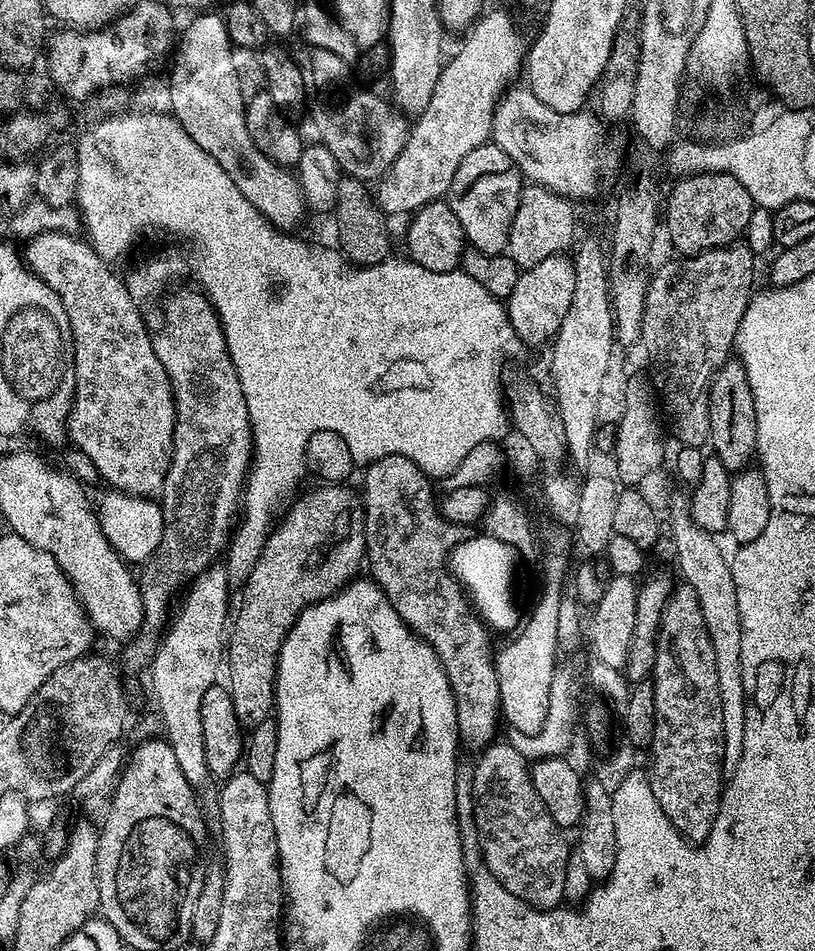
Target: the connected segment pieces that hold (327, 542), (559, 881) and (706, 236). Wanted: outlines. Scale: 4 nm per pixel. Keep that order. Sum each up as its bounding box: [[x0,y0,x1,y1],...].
[[226,482,366,730],[473,742,570,908],[668,172,754,257]]

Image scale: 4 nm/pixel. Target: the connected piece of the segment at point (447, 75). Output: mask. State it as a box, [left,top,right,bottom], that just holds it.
[374,11,529,214]

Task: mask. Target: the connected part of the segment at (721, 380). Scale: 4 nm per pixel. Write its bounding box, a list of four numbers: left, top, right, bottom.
[708,359,756,474]

